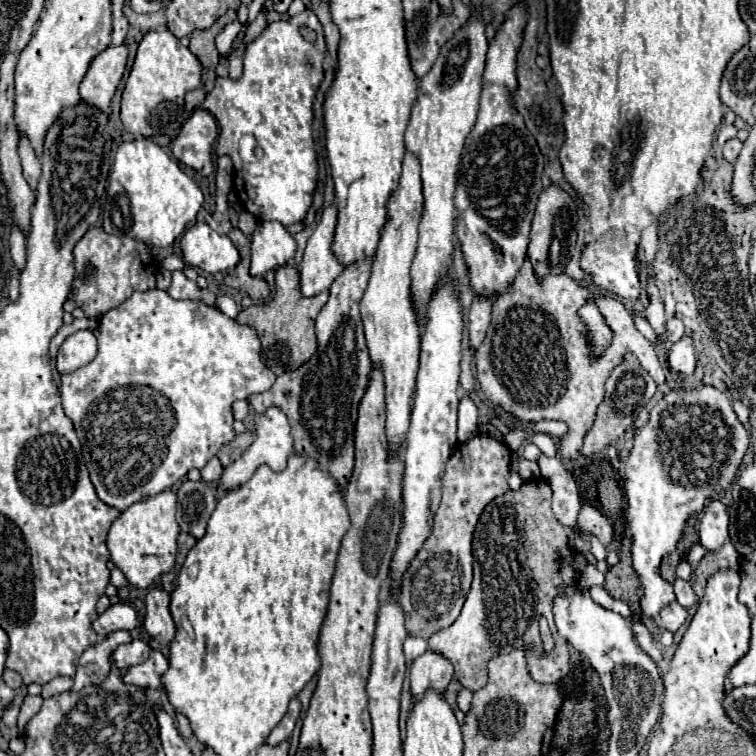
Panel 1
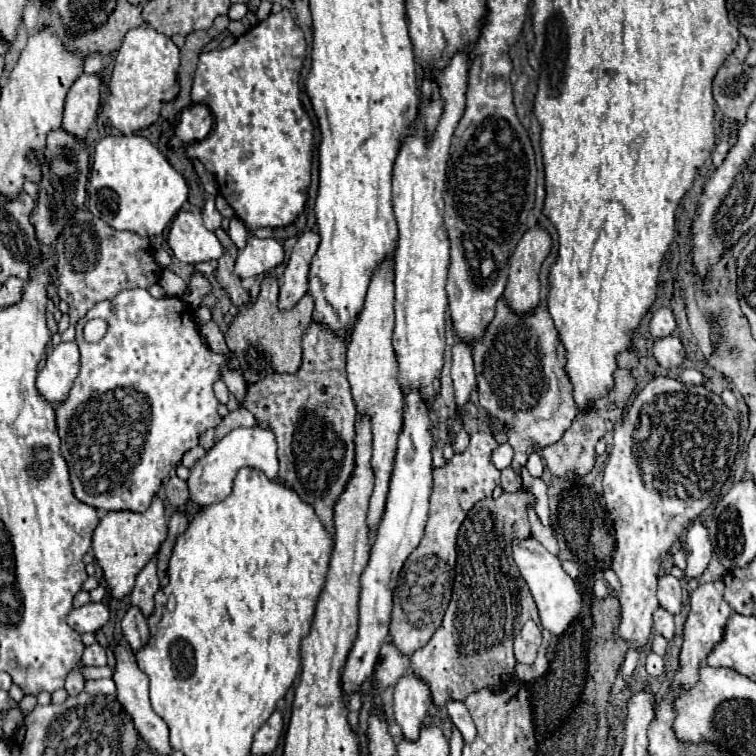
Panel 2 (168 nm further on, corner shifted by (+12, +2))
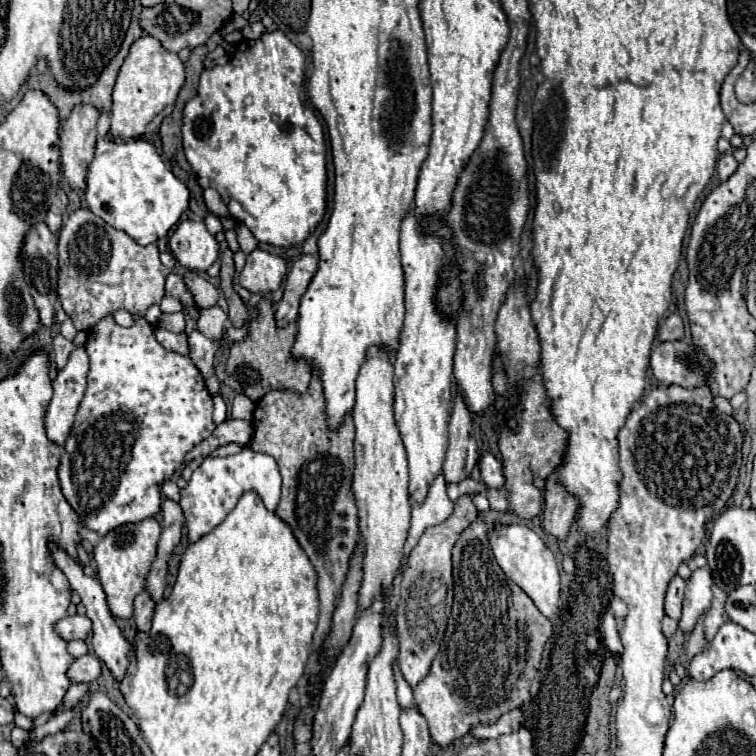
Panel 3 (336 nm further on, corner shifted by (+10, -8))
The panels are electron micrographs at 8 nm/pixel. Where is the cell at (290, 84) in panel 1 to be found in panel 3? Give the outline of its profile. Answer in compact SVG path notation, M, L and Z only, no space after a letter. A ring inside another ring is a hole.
M280 30L266 32L254 42L242 40L240 46L238 46L238 56L232 62L228 62L224 66L214 66L210 70L202 72L200 84L198 84L198 94L184 108L182 125L183 151L184 154L186 153L186 160L197 174L200 186L202 188L212 187L214 190L218 190L222 200L228 204L228 210L232 214L236 214L234 218L238 222L246 224L250 228L250 232L256 236L258 242L266 242L266 244L272 244L272 246L284 246L284 248L294 246L298 242L304 242L308 238L308 234L316 228L316 224L322 220L324 210L326 210L326 144L324 144L324 132L322 132L322 126L320 126L318 118L314 116L314 112L306 110L302 106L302 100L300 100L300 90L302 90L302 82L304 82L304 62L306 62L304 54ZM202 118L206 118L210 122L210 132L205 137L198 135L198 128L196 128Z

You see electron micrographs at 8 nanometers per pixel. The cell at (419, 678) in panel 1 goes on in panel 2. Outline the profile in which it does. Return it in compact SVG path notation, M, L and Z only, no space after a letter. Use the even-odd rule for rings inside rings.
M414 674L402 676L394 686L394 720L406 740L418 740L430 706L428 686Z

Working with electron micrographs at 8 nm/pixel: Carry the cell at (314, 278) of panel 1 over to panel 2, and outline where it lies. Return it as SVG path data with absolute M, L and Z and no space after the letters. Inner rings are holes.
M306 232L298 238L296 246L292 248L280 284L280 300L278 300L280 310L294 308L296 302L308 292L308 270L310 270L310 260L316 254L318 242L320 236L316 232Z

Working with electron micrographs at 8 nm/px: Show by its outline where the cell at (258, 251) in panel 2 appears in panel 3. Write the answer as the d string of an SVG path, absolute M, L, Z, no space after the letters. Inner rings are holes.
M264 250L248 254L246 266L240 272L238 284L250 292L272 292L278 290L286 276L286 262Z

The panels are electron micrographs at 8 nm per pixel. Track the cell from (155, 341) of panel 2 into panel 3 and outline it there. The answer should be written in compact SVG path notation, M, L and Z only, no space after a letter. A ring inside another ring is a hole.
M106 316L102 318L94 328L92 328L92 338L86 342L86 352L90 356L90 372L88 372L88 386L86 386L86 392L84 392L84 398L78 406L78 412L76 412L76 420L74 420L74 426L66 438L66 444L64 444L64 452L62 452L62 458L60 458L60 466L58 466L58 476L60 476L60 484L62 486L62 492L66 496L66 500L70 502L70 506L76 510L76 514L82 518L84 526L90 528L90 530L96 530L100 534L106 534L122 524L128 524L128 522L142 522L146 518L152 518L160 512L160 504L162 504L162 484L164 480L170 480L174 476L174 472L184 464L184 458L186 454L196 446L200 444L204 438L208 438L216 424L212 420L212 412L214 412L214 402L212 402L212 394L206 390L206 384L202 382L202 374L200 370L196 368L196 364L192 362L192 358L186 354L178 354L174 350L166 350L158 340L156 340L156 334L154 334L154 328L156 324L150 324L144 316L134 316L134 324L124 328L124 326L118 326L114 322L112 316Z

